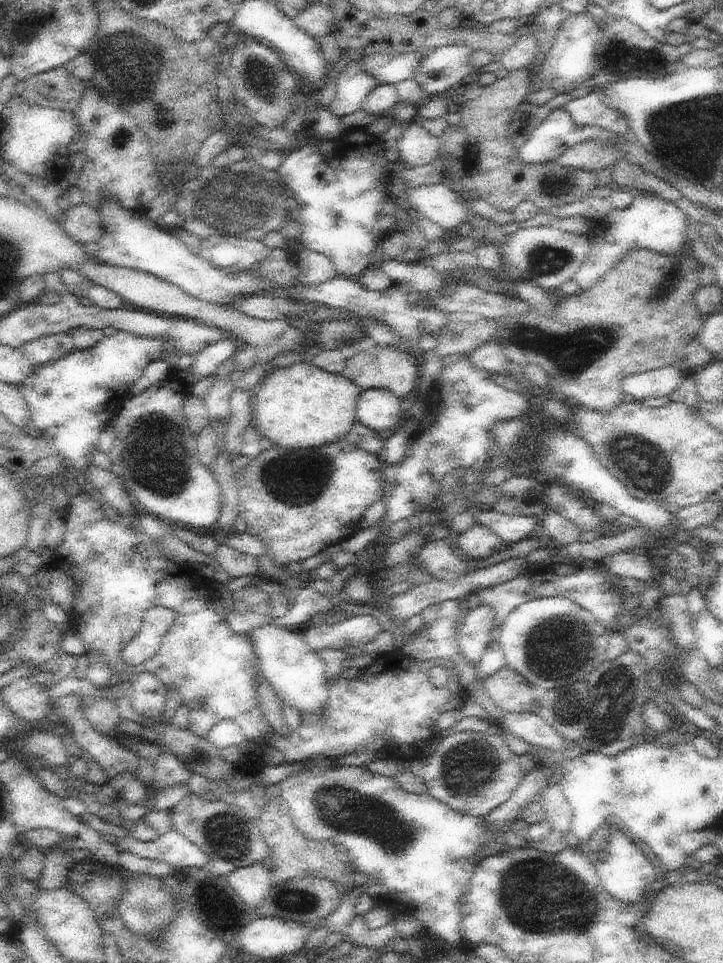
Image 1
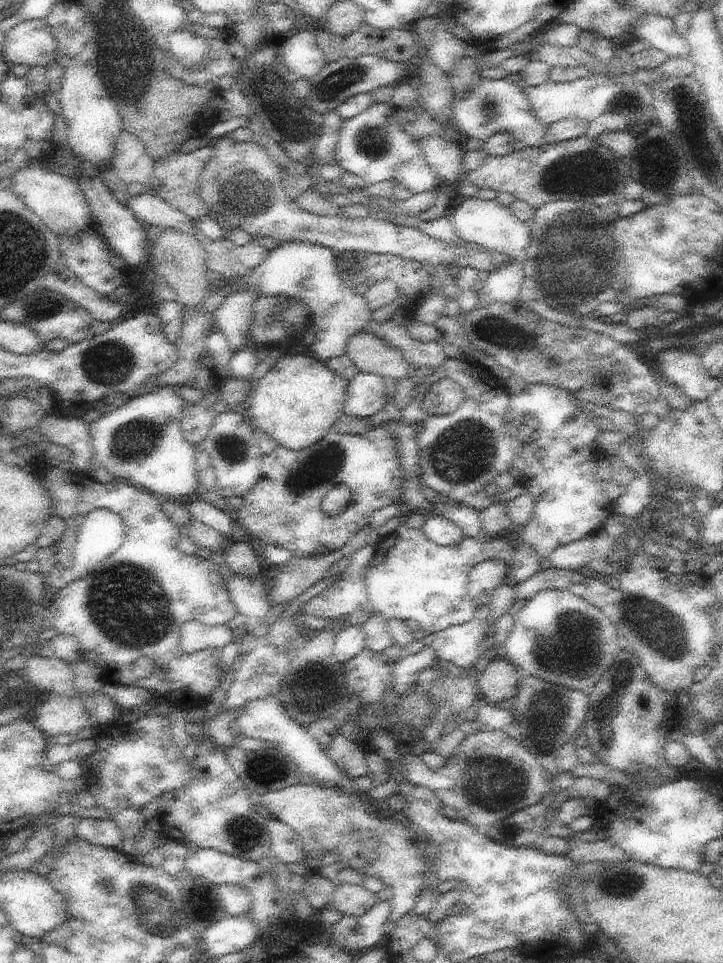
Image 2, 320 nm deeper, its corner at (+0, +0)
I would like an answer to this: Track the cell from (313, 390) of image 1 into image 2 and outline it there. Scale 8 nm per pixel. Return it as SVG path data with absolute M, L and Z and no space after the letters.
M282 354L252 388L252 405L246 407L257 432L269 434L283 447L299 451L320 442L345 413L349 382L332 372L315 355Z

